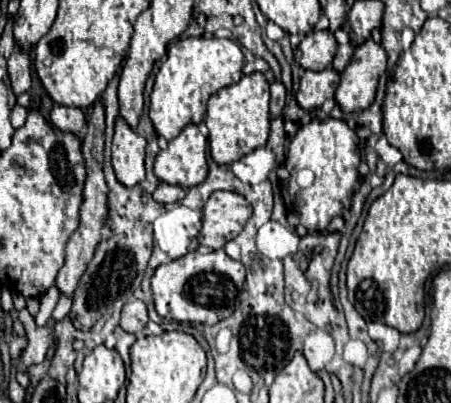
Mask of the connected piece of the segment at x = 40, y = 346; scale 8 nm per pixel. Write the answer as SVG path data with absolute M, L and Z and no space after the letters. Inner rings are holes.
M23 308L19 310L19 320L21 324L25 326L25 332L29 336L29 346L25 350L25 356L23 356L23 362L27 366L31 364L39 364L45 360L45 354L47 354L47 342L49 342L49 326L37 326L33 316Z

